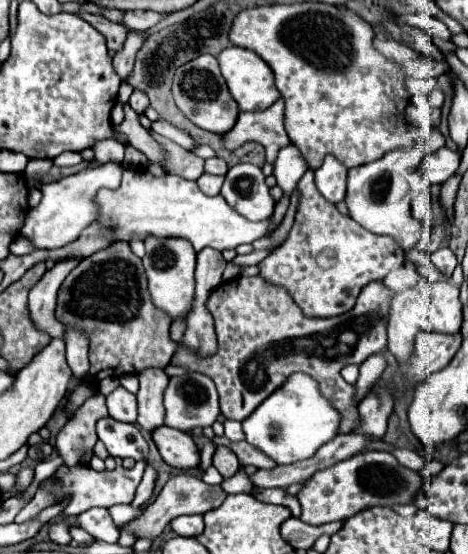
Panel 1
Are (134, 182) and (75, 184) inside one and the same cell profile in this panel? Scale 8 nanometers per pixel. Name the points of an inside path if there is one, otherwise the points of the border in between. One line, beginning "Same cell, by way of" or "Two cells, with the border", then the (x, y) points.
Two cells, with the border (97, 220), (100, 215), (100, 205), (96, 200), (97, 193), (102, 188), (115, 190), (117, 187), (120, 187), (127, 167)

